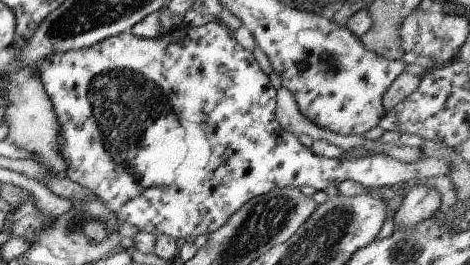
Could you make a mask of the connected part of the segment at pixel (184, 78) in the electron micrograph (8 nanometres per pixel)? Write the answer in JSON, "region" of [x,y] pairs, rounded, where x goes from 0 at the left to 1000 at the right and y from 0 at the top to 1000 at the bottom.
{"region":[[[460,72],[440,83],[430,98],[404,98],[385,87],[360,113],[345,140],[330,147],[309,147],[279,128],[277,117],[257,121],[247,136],[232,136],[211,158],[211,170],[198,170],[183,181],[153,185],[136,196],[113,196],[94,215],[96,226],[83,226],[72,249],[81,264],[81,287],[87,302],[91,336],[109,381],[123,468],[128,472],[128,574],[140,608],[140,660],[151,683],[160,683],[191,725],[206,755],[219,762],[219,774],[236,792],[253,838],[266,834],[291,857],[294,872],[336,891],[351,883],[377,902],[398,902],[398,894],[419,894],[419,887],[438,887],[466,864],[479,842],[479,830],[540,743],[574,725],[579,713],[594,709],[632,709],[647,698],[660,698],[687,721],[698,698],[713,706],[730,679],[747,679],[766,691],[777,709],[813,709],[815,702],[855,698],[866,679],[900,675],[906,668],[926,668],[926,660],[951,660],[957,623],[943,604],[926,596],[900,596],[887,611],[864,619],[817,589],[800,581],[781,585],[766,600],[743,600],[719,608],[717,596],[691,596],[666,581],[657,558],[636,555],[628,585],[611,592],[589,592],[589,525],[598,517],[598,475],[589,464],[583,430],[587,392],[587,340],[581,336],[570,294],[547,249],[547,234],[536,215],[532,192],[517,185],[494,136],[491,117]]]}

